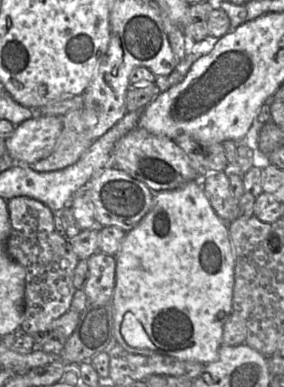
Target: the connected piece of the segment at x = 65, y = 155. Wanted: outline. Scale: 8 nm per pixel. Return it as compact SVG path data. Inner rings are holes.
M84 108L61 116L62 130L52 153L45 159L28 165L37 172L63 169L74 164L94 142L88 138L84 121Z

